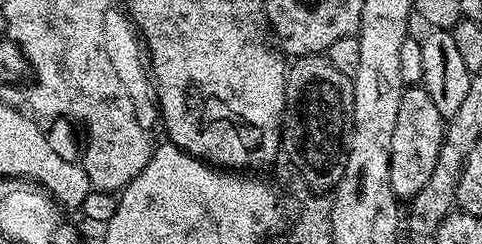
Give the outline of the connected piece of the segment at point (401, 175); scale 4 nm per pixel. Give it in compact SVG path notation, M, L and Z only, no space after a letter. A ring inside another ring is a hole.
M406 87L402 90L400 111L396 115L396 132L392 134L392 191L399 199L412 199L428 183L432 167L436 167L436 155L440 155L444 118L436 111L432 95L421 87Z

